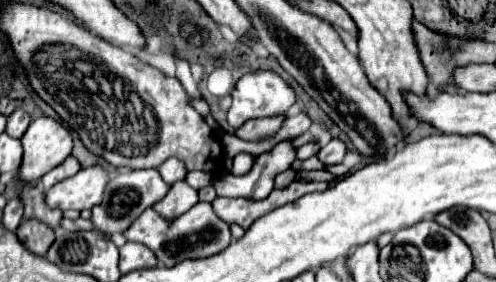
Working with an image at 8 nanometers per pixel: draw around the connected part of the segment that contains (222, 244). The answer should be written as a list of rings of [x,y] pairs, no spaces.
[[[198,202],[184,216],[180,216],[172,222],[160,218],[157,212],[148,208],[140,214],[140,218],[134,220],[134,224],[124,232],[124,236],[126,236],[126,240],[148,246],[156,254],[156,258],[162,266],[174,266],[188,258],[196,260],[196,258],[214,256],[214,254],[222,252],[232,240],[230,226],[226,222],[220,222],[220,218],[216,216],[216,212],[212,210],[212,206],[208,202]]]

